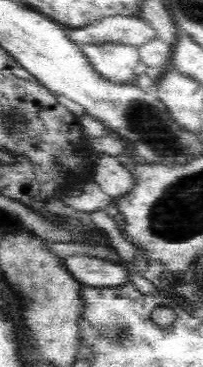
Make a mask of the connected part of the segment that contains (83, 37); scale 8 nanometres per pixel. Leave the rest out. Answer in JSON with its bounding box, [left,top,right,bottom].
[66,16,154,47]

